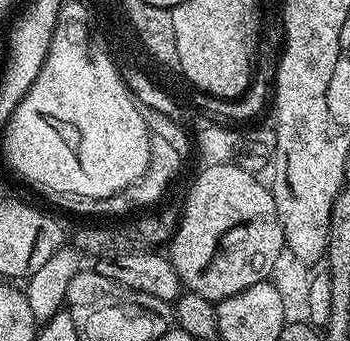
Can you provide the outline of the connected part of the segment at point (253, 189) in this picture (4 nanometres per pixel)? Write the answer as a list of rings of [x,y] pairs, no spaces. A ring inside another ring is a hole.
[[[239,163],[204,164],[201,169],[187,193],[187,202],[182,202],[179,226],[169,242],[169,258],[184,290],[205,295],[205,299],[218,303],[229,295],[237,295],[237,291],[245,291],[245,287],[253,287],[253,283],[268,280],[277,255],[285,248],[285,242],[273,195],[264,182],[262,185]]]

